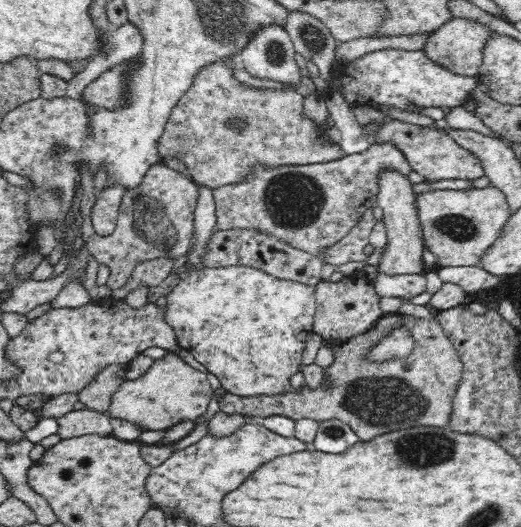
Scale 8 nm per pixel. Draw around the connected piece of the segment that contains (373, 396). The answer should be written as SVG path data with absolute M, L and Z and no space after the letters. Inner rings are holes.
M395 313L387 314L380 318L373 330L355 335L341 344L334 344L332 353L333 362L322 370L321 384L317 388L303 384L298 390L283 394L251 396L224 390L218 400L219 408L229 413L245 413L254 418L281 414L295 420L311 418L321 422L339 419L353 428L361 441L417 426L449 428L452 400L462 376L463 365L436 316L427 321L415 317L401 319ZM399 321L405 321L407 329L415 337L413 352L407 358L387 362L364 360L366 350L379 340L383 330Z

